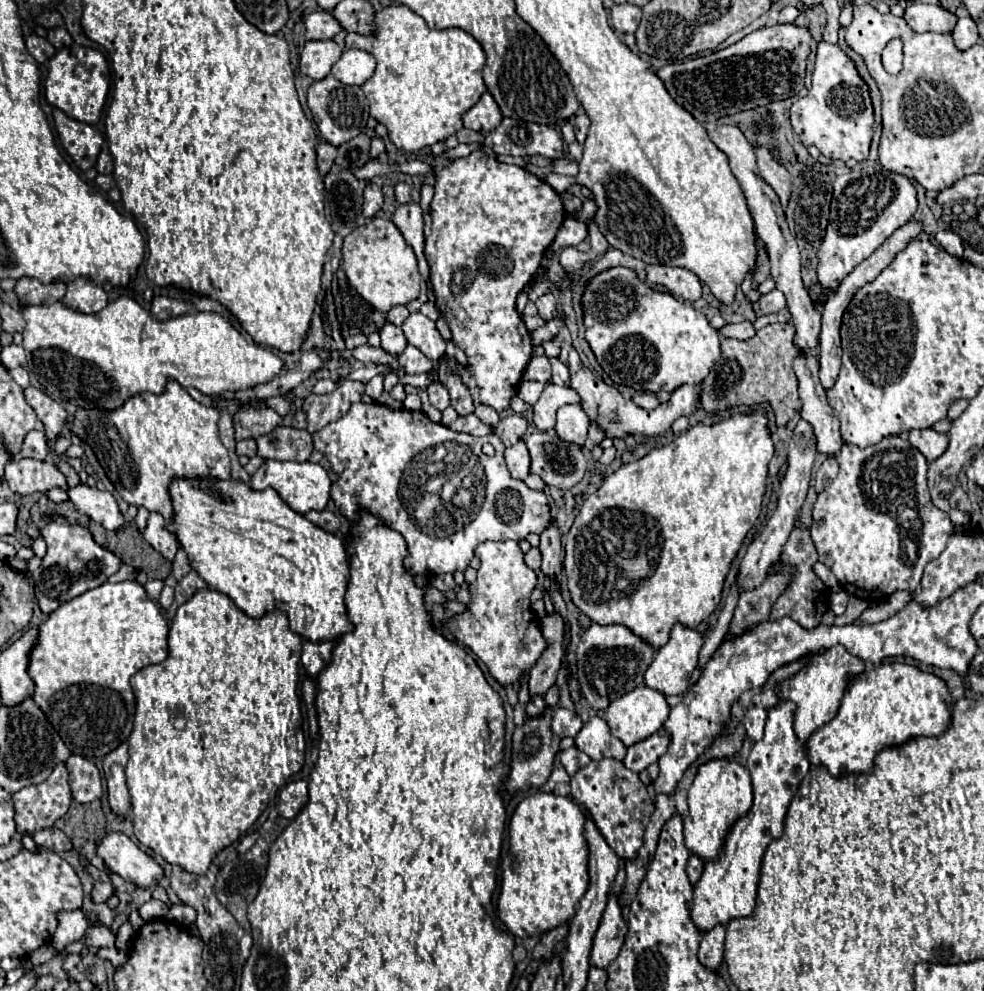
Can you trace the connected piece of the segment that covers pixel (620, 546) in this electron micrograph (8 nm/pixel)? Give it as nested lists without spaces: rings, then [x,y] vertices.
[[[765,409],[733,413],[727,419],[683,431],[665,447],[621,465],[587,497],[565,541],[565,573],[573,603],[595,623],[623,623],[635,635],[663,647],[675,623],[697,627],[721,601],[721,591],[747,531],[761,513],[769,461],[775,445]]]

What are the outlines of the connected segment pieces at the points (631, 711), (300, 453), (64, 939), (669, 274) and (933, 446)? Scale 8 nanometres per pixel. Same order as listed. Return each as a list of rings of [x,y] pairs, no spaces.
[[[641,685],[641,687],[635,687],[633,691],[625,693],[621,699],[615,699],[607,707],[607,723],[609,723],[611,735],[621,739],[629,747],[629,745],[635,745],[635,743],[651,737],[655,731],[659,731],[669,717],[669,709],[671,707],[661,691]]]
[[[275,427],[257,441],[257,455],[275,461],[307,461],[313,451],[313,441],[307,431],[293,427]]]
[[[81,909],[77,911],[63,911],[57,915],[59,919],[59,927],[51,939],[51,945],[53,945],[53,951],[55,955],[59,955],[69,943],[73,941],[81,941],[85,937],[85,931],[89,927],[89,921],[87,917],[83,915]]]
[[[647,265],[647,281],[671,289],[679,301],[697,301],[701,297],[701,283],[695,273],[683,267]]]
[[[913,429],[909,431],[909,443],[917,447],[925,455],[925,459],[931,463],[945,453],[949,445],[949,437],[933,429]]]

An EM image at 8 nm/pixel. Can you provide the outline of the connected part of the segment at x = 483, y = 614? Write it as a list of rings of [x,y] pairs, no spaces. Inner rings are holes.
[[[485,541],[475,553],[481,559],[481,567],[477,571],[477,581],[469,585],[473,593],[473,601],[469,603],[471,613],[455,615],[447,627],[489,667],[489,673],[501,685],[511,683],[517,689],[519,675],[529,671],[547,647],[541,635],[539,617],[531,613],[529,607],[529,593],[535,589],[537,577],[533,569],[525,565],[517,541]],[[525,609],[527,613],[521,613]]]

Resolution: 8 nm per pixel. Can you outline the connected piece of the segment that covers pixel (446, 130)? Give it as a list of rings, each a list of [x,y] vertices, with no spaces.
[[[389,5],[389,7],[383,7],[381,11],[375,13],[373,23],[375,23],[375,31],[373,31],[373,33],[369,33],[369,35],[349,33],[347,39],[345,39],[345,45],[347,45],[347,47],[369,51],[369,53],[377,59],[377,69],[375,69],[373,77],[361,87],[363,93],[365,93],[365,97],[369,99],[369,105],[371,105],[371,117],[375,117],[379,123],[383,123],[383,125],[389,129],[389,139],[391,139],[391,141],[395,143],[395,147],[401,149],[401,151],[419,151],[419,149],[429,147],[429,145],[433,145],[433,143],[437,143],[437,141],[445,141],[445,139],[451,137],[457,129],[463,127],[461,115],[463,115],[465,111],[469,111],[469,109],[479,101],[479,97],[487,91],[487,87],[485,87],[485,83],[483,83],[483,77],[481,77],[483,67],[485,67],[485,51],[483,51],[483,47],[473,39],[473,35],[469,35],[469,33],[463,31],[463,29],[443,29],[443,31],[429,29],[427,23],[425,23],[425,19],[419,17],[417,13],[413,13],[413,11],[411,11],[409,7],[405,7],[405,5]]]

